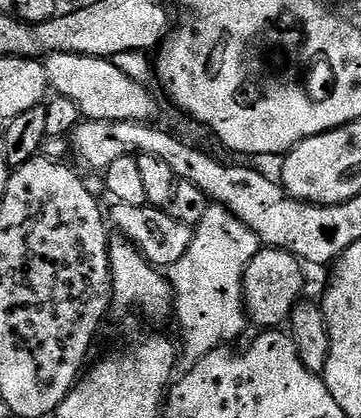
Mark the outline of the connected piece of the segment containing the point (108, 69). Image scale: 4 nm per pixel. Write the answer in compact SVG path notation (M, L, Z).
M51 53L45 58L46 74L51 90L64 99L72 99L87 121L139 121L150 123L158 113L158 105L147 86L120 71L108 57Z

